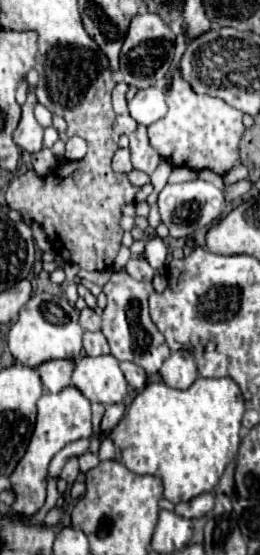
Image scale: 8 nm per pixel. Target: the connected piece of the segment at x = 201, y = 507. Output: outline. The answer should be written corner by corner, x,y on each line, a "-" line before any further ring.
208,492
208,494
200,494
200,496
192,498
190,502
180,502
176,506
176,514
184,516
188,520
194,520
194,518
206,516
212,508
214,508
214,494

